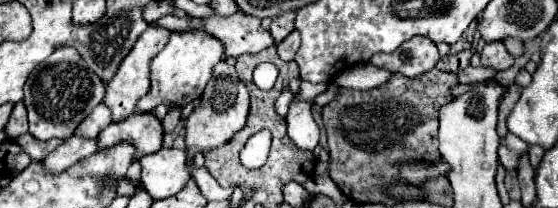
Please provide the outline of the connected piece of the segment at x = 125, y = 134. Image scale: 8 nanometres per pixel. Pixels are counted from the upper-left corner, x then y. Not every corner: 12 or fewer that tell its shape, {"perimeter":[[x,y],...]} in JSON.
{"perimeter":[[132,114],[104,128],[98,150],[130,140],[140,156],[162,148],[162,124],[154,114]]}

